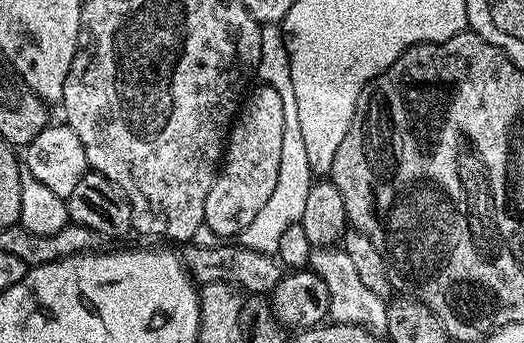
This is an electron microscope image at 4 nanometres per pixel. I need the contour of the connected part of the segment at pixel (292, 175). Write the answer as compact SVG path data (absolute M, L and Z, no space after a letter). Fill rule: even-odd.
M278 23L263 24L259 33L261 58L257 76L262 83L277 90L277 95L281 98L281 111L285 114L285 122L281 126L281 163L277 169L277 186L274 187L272 196L265 201L265 207L253 217L253 222L249 222L245 230L241 230L237 243L249 249L275 254L279 251L282 231L299 223L313 183L313 173L305 151L305 141L301 135L301 121L297 115L297 97L293 90L293 70L289 66L287 39L284 38L282 27Z

